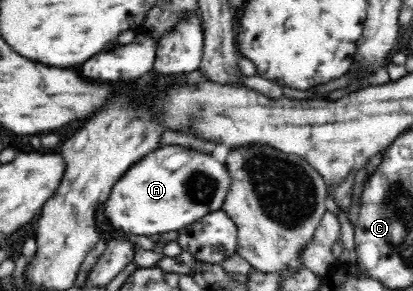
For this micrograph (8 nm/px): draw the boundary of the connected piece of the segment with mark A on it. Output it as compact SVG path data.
M183 145L162 146L118 179L105 202L104 213L112 225L125 234L151 236L178 232L205 215L221 210L231 182L226 162L221 163L213 154Z

